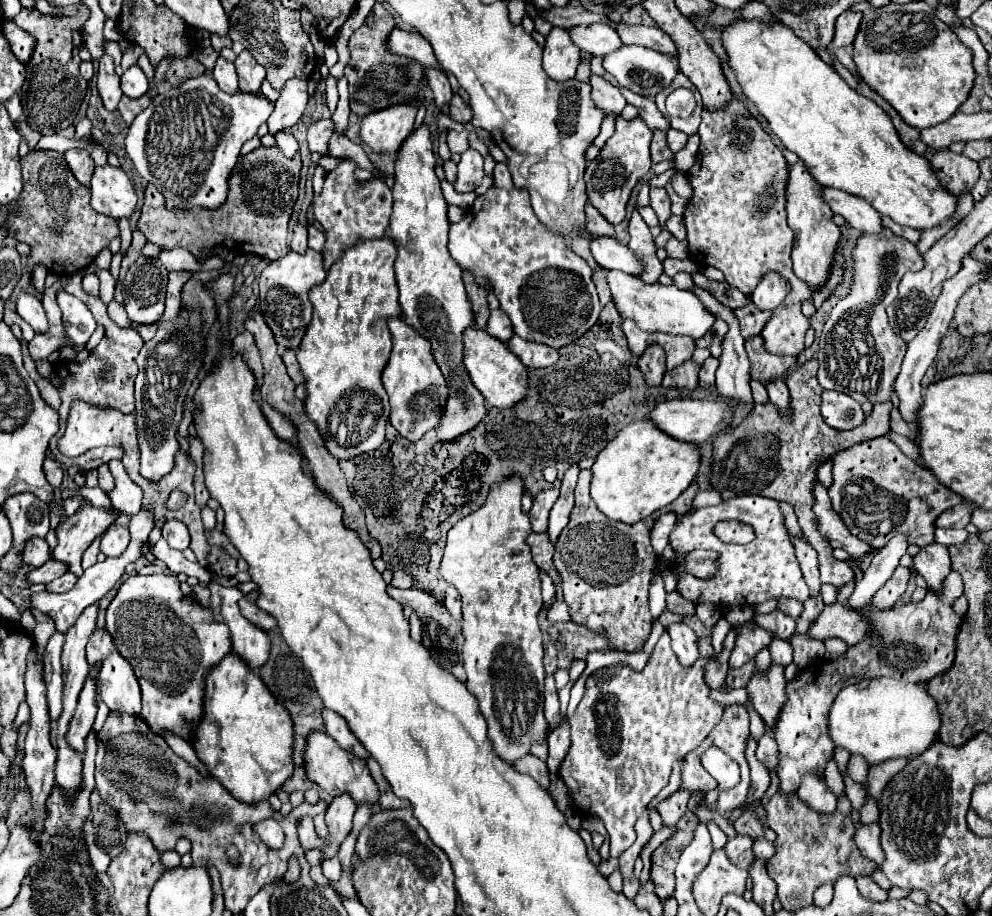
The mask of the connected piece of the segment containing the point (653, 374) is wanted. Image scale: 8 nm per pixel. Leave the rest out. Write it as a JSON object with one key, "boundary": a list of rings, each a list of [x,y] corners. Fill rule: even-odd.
{"boundary":[[[652,346],[644,352],[644,356],[638,360],[640,372],[644,372],[644,378],[652,386],[660,386],[666,372],[666,354],[660,346]]]}

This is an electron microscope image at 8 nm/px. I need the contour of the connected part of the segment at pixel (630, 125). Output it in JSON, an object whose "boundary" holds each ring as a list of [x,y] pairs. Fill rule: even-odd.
{"boundary":[[[620,116],[616,118],[616,132],[604,144],[600,156],[588,162],[586,166],[588,200],[610,224],[620,224],[626,218],[626,204],[630,200],[632,188],[640,182],[640,178],[648,174],[652,166],[650,140],[652,140],[652,130],[640,118],[628,122]],[[624,186],[626,186],[626,192],[624,192]]]}

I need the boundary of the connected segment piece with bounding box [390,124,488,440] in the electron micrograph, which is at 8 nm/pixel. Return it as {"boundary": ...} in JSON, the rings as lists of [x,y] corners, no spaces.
{"boundary":[[[416,128],[396,152],[394,164],[394,212],[390,216],[390,236],[396,242],[396,282],[400,288],[400,306],[404,320],[414,326],[432,344],[432,354],[448,382],[448,402],[438,428],[438,440],[454,440],[474,428],[488,406],[474,388],[462,364],[462,332],[474,324],[472,308],[466,298],[462,270],[448,252],[448,204],[442,196],[436,176],[436,156],[432,152],[430,128]]]}

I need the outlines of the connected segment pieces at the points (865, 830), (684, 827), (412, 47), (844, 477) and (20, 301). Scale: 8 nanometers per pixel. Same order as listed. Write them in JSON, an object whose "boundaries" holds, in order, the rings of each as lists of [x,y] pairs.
{"boundaries":[[[[870,824],[870,826],[860,826],[860,830],[854,836],[856,846],[860,848],[862,856],[872,860],[878,868],[884,862],[884,850],[880,848],[880,824]]],[[[688,812],[678,822],[674,836],[660,844],[652,854],[652,882],[656,886],[656,894],[660,900],[666,900],[674,894],[674,868],[680,858],[680,852],[690,844],[696,826],[696,814]]],[[[394,28],[386,40],[386,48],[396,56],[406,56],[420,62],[424,68],[440,68],[440,62],[436,60],[432,46],[416,32]]],[[[878,436],[864,444],[854,444],[848,452],[832,456],[832,486],[828,488],[834,510],[844,520],[852,536],[858,536],[872,548],[884,548],[892,532],[904,532],[910,544],[924,546],[934,542],[934,522],[940,512],[962,504],[964,500],[938,484],[928,470],[908,458],[892,440]]],[[[20,292],[16,298],[16,312],[22,320],[26,320],[34,332],[46,332],[48,320],[42,308],[42,302],[32,292]]]]}

